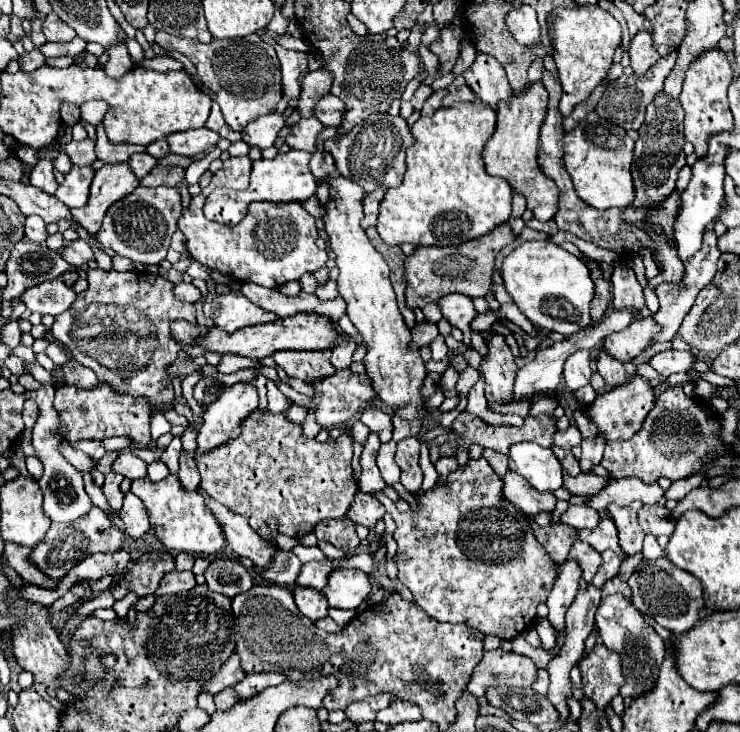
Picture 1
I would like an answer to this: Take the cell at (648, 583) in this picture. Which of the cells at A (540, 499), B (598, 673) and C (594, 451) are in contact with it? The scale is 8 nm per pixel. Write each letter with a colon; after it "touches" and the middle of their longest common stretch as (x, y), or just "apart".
A: apart
B: apart
C: apart

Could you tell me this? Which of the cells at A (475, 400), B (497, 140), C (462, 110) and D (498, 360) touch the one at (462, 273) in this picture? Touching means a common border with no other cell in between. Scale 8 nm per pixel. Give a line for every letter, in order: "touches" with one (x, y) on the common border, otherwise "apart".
A: apart
B: apart
C: touches (463, 242)
D: apart

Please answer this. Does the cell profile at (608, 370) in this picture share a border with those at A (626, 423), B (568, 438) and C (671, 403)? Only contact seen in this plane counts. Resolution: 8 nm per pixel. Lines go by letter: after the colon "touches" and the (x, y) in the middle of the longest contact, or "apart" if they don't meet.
A: touches (621, 385)
B: apart
C: apart

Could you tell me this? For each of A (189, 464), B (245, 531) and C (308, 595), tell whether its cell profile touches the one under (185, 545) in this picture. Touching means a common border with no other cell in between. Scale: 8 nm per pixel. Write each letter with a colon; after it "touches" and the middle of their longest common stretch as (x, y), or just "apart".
A: touches (182, 485)
B: touches (214, 517)
C: apart

